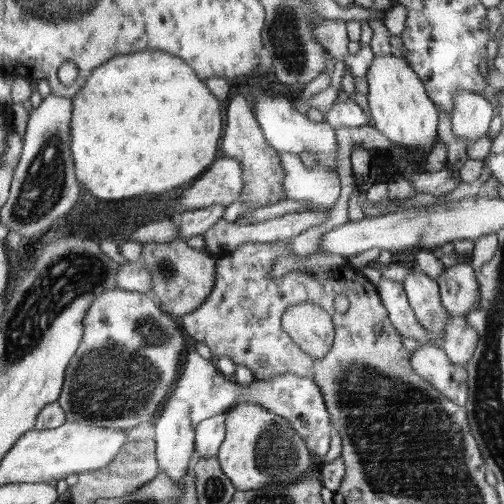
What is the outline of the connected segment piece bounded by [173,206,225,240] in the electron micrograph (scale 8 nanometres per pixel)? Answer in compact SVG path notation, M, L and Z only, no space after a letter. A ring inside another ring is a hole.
M209 206L205 210L183 212L183 214L173 216L173 222L177 224L177 230L179 230L179 240L189 240L193 236L203 236L205 230L209 230L223 214L225 214L225 208Z

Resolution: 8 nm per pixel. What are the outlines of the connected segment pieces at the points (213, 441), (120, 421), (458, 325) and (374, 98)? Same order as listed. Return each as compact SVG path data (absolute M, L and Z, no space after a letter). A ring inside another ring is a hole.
M217 414L199 422L195 430L195 458L217 458L217 450L225 440L225 414Z
M113 288L99 294L91 302L83 326L83 340L77 354L71 358L71 366L67 366L65 370L63 390L57 400L65 412L65 424L77 422L81 426L113 428L127 432L135 424L149 420L159 408L161 400L169 398L165 390L171 388L173 376L177 374L177 368L181 368L179 362L185 350L185 338L175 322L167 314L161 314L161 310L145 294Z
M451 316L449 326L445 328L445 336L441 340L441 350L447 354L451 364L465 366L477 346L477 330L473 330L465 316Z
M397 52L381 56L373 54L373 62L367 70L367 102L373 116L373 128L377 128L385 138L389 138L399 148L421 150L419 156L427 158L437 134L437 110L433 100L425 96L425 84L415 74L415 70Z

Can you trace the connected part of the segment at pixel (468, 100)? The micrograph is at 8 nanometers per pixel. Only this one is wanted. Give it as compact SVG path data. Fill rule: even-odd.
M457 90L455 92L455 110L451 114L451 130L457 138L467 144L487 138L487 128L495 116L495 106L491 106L483 96Z

